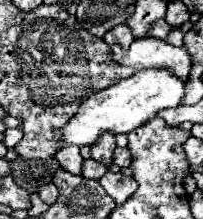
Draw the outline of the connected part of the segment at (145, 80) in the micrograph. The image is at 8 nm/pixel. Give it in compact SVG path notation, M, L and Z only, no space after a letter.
M141 69L135 75L121 79L119 83L93 93L87 101L83 101L79 113L65 125L63 141L59 147L75 143L75 145L93 145L101 131L111 131L115 135L129 133L137 125L153 119L161 109L179 107L185 97L185 83L171 69Z

